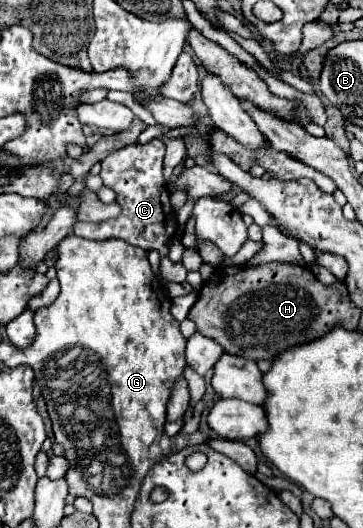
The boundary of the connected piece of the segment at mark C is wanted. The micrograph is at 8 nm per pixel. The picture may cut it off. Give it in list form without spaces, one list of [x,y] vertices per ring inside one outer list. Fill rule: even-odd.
[[[152,139],[146,145],[128,145],[114,153],[110,153],[102,161],[100,177],[106,187],[112,187],[116,193],[116,203],[122,207],[122,213],[116,219],[102,221],[102,223],[74,223],[74,235],[94,241],[104,239],[124,239],[130,245],[136,245],[144,251],[156,249],[160,257],[168,255],[170,239],[176,235],[176,211],[170,205],[170,193],[164,181],[164,143],[160,139]]]

